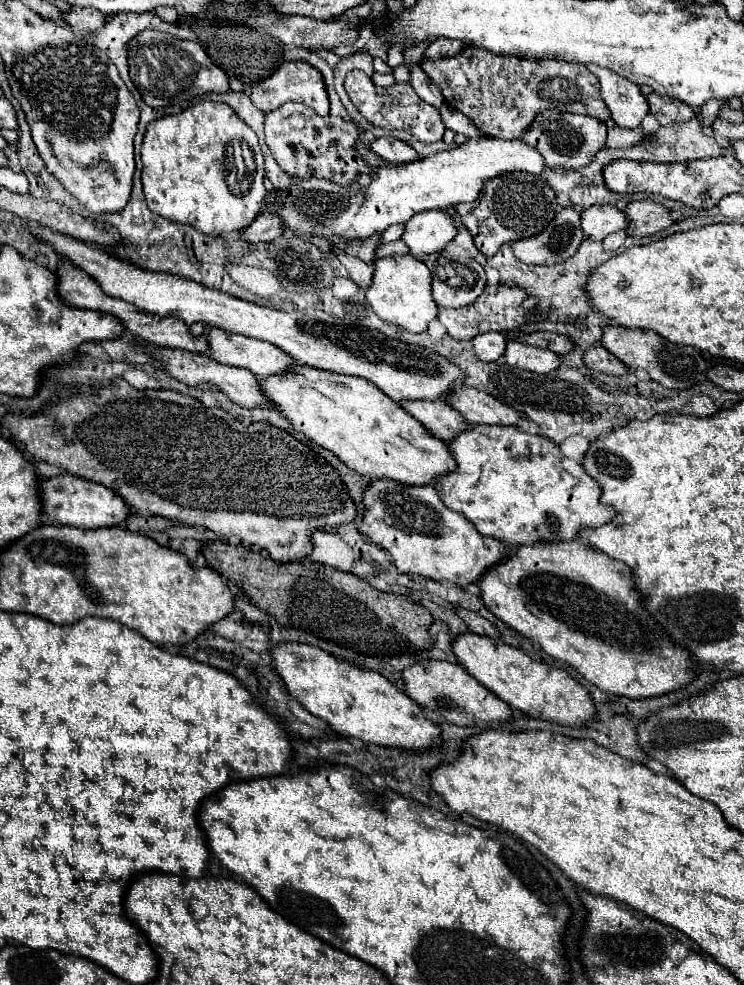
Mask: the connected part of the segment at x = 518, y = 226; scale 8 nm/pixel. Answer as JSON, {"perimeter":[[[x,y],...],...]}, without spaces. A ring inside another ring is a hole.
{"perimeter":[[[511,171],[511,175],[487,179],[487,183],[483,183],[483,195],[479,201],[459,203],[459,207],[455,207],[459,219],[471,233],[475,247],[485,257],[493,257],[505,243],[515,243],[515,239],[527,239],[543,231],[543,227],[555,219],[555,209],[557,197],[549,183],[543,177],[525,171]]]}

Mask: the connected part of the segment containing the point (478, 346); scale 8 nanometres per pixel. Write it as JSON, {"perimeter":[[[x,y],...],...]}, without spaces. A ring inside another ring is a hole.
{"perimeter":[[[491,331],[491,333],[477,335],[471,343],[473,343],[473,347],[475,347],[475,355],[477,355],[481,361],[491,363],[491,361],[497,361],[497,359],[503,355],[507,339],[505,339],[503,333]]]}

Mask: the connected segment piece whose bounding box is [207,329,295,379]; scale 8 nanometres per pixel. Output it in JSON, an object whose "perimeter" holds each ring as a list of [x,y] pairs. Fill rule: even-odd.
{"perimeter":[[[209,329],[207,341],[211,359],[223,365],[245,367],[259,379],[283,373],[295,363],[287,353],[267,341],[249,339],[245,335],[227,333],[223,329]]]}

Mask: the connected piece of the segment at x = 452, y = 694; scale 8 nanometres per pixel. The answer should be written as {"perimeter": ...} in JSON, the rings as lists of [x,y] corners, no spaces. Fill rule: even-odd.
{"perimeter":[[[419,661],[401,671],[403,691],[409,699],[413,699],[419,707],[427,709],[429,713],[445,719],[447,723],[455,725],[479,725],[491,721],[507,721],[511,717],[511,707],[497,699],[491,691],[479,685],[463,667],[447,661]]]}

